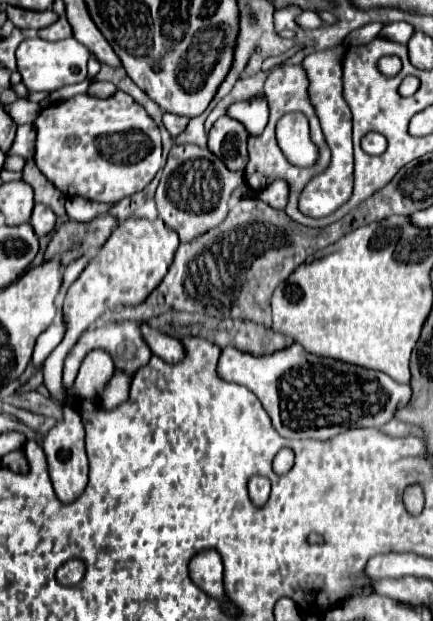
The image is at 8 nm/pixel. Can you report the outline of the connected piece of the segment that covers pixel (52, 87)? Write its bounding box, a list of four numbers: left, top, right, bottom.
[16,37,90,91]

